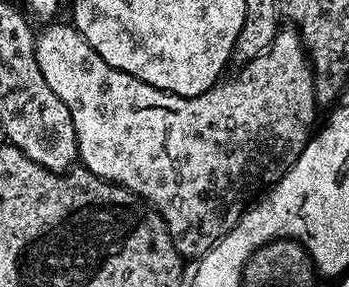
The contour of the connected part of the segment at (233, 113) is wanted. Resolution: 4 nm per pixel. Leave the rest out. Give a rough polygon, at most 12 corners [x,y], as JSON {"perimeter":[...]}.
{"perimeter":[[295,29],[205,95],[36,35],[79,162],[202,256],[314,134]]}

